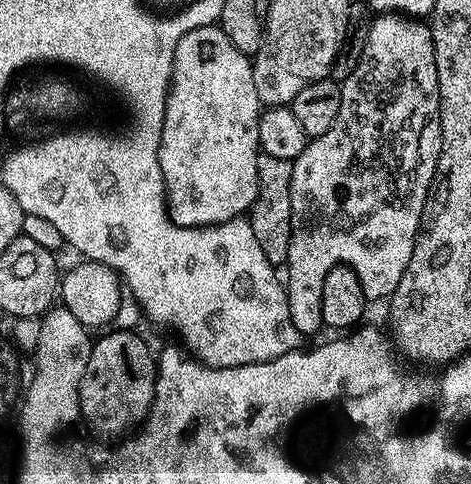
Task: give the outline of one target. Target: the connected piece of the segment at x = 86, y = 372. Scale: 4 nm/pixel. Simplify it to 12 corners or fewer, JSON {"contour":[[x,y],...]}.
{"contour":[[112,330],[82,364],[80,412],[104,436],[143,425],[158,360]]}

